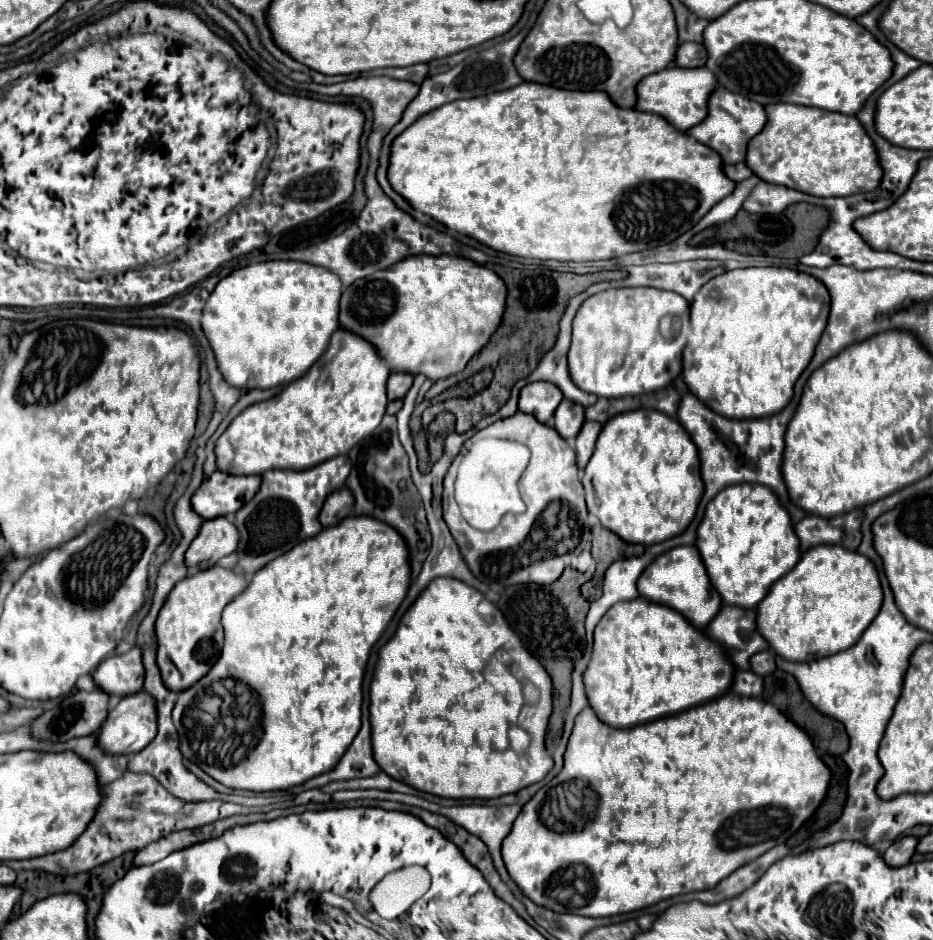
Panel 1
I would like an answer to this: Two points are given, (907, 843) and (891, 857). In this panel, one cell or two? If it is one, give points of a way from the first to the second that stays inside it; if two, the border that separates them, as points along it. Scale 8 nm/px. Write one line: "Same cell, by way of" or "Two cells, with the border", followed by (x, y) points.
Same cell, by way of (904, 856)

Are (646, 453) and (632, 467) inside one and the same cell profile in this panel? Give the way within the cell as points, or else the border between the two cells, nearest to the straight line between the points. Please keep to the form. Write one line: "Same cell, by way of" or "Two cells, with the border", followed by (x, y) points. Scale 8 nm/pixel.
Same cell, by way of (642, 468)

